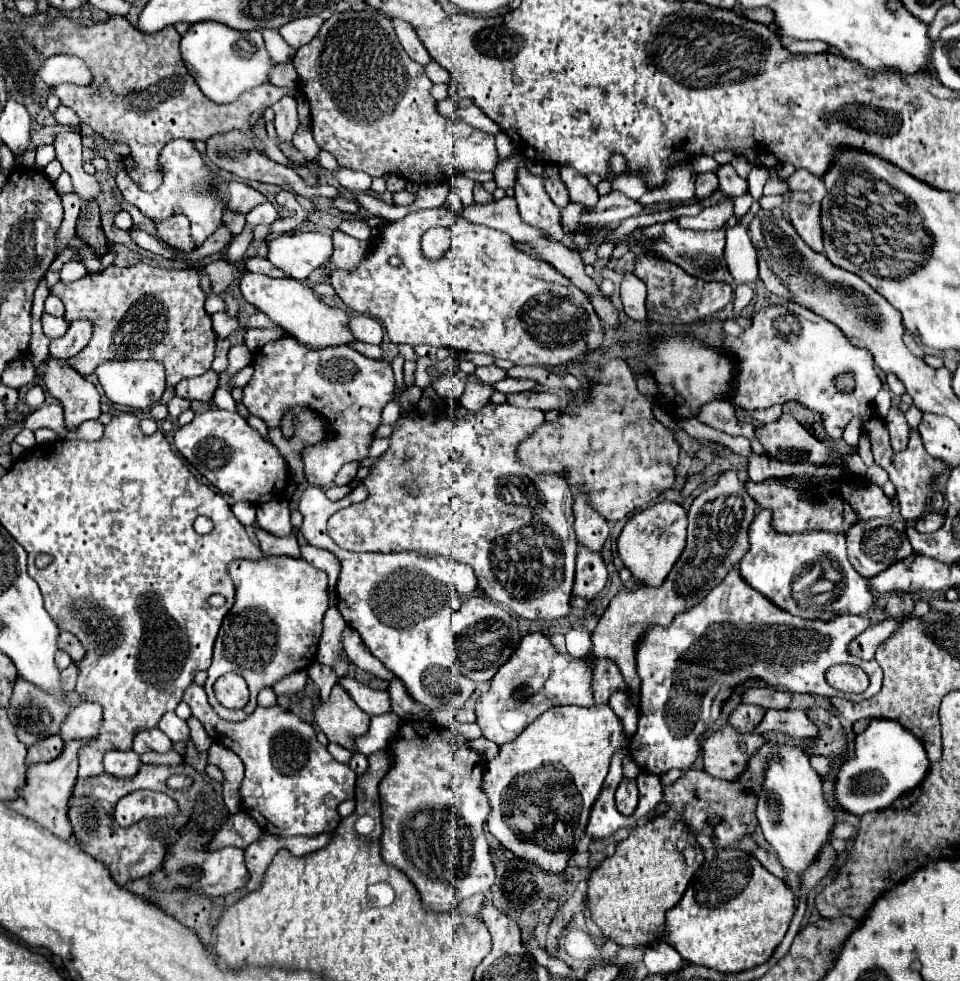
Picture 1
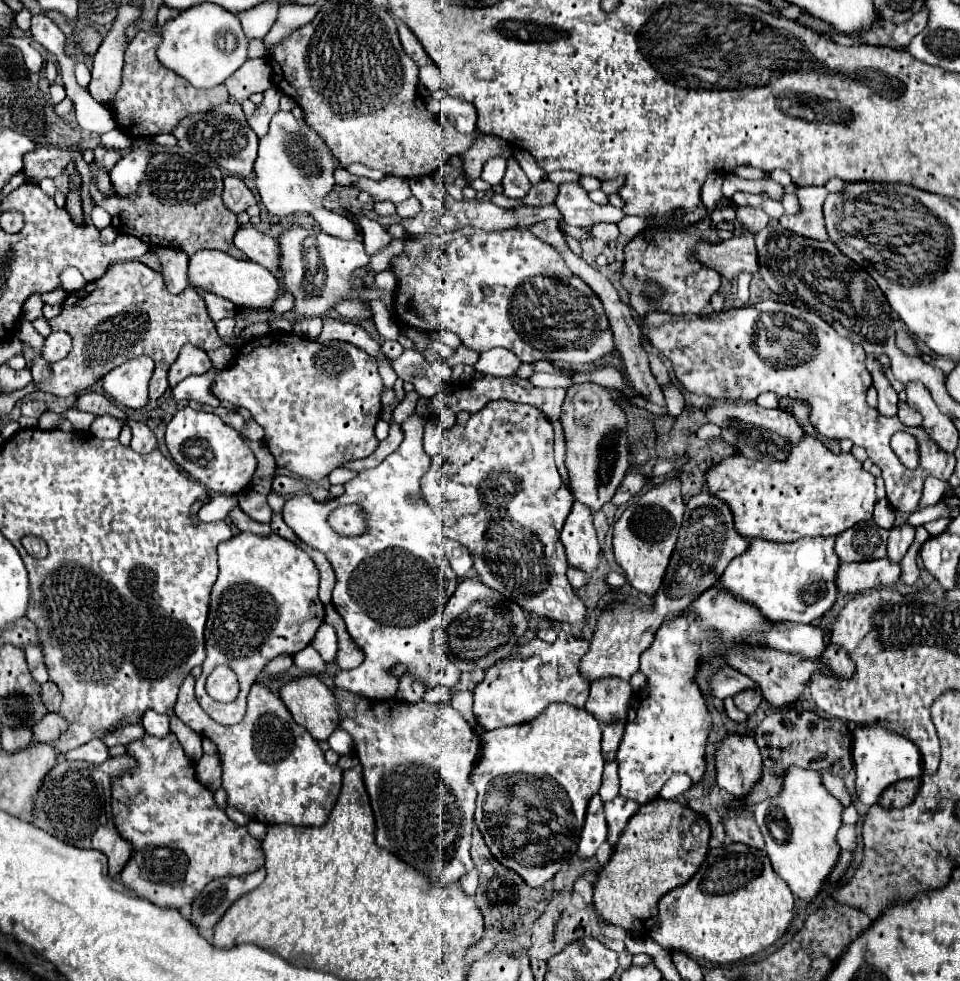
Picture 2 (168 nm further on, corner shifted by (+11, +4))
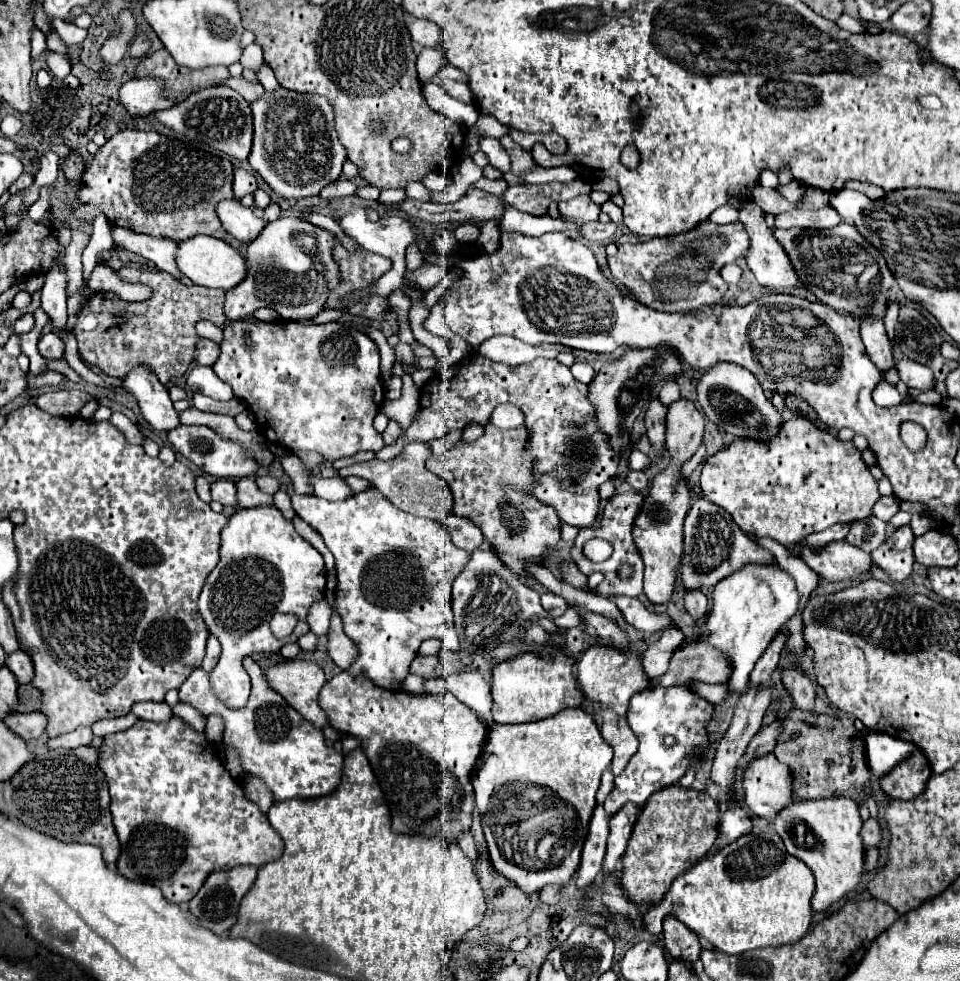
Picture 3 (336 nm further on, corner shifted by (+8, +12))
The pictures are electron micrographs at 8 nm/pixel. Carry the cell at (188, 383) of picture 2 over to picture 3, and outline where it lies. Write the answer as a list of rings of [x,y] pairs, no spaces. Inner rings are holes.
[[[193,367],[187,375],[187,387],[193,393],[203,393],[207,397],[213,397],[217,401],[229,401],[233,399],[233,391],[231,387],[221,381],[211,367]]]

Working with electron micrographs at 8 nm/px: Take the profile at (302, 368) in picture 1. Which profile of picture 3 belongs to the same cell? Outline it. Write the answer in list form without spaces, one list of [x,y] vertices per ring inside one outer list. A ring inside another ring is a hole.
[[[233,321],[223,329],[225,341],[213,371],[231,385],[235,397],[247,403],[255,415],[257,431],[269,441],[289,451],[315,451],[323,455],[325,463],[343,457],[353,457],[359,451],[379,451],[385,443],[381,433],[373,427],[373,417],[385,401],[385,389],[379,381],[379,349],[359,329],[349,323],[301,325],[295,321]],[[245,333],[251,333],[251,345],[245,343]]]

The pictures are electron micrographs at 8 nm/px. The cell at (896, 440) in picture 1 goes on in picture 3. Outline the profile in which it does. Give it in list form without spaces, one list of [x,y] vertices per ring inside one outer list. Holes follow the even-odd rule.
[[[861,321],[861,339],[863,345],[867,349],[869,359],[885,373],[889,371],[895,363],[893,363],[893,355],[891,355],[891,341],[885,333],[883,321]]]

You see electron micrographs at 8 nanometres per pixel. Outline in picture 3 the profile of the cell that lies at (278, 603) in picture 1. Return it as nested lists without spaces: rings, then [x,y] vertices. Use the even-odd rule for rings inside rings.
[[[273,505],[269,507],[253,507],[253,509],[239,509],[229,519],[227,527],[221,531],[221,561],[207,577],[207,583],[199,595],[199,611],[205,619],[205,625],[211,635],[215,635],[221,643],[221,657],[215,669],[209,673],[209,681],[213,693],[221,703],[229,709],[245,707],[251,691],[251,683],[247,679],[247,671],[241,665],[245,655],[257,653],[277,653],[285,643],[295,643],[301,635],[309,633],[307,613],[309,607],[325,597],[325,565],[321,553],[311,547],[295,529],[293,523],[287,521],[281,511]],[[275,613],[293,613],[297,617],[297,625],[293,633],[285,639],[277,639],[271,629],[269,621]]]

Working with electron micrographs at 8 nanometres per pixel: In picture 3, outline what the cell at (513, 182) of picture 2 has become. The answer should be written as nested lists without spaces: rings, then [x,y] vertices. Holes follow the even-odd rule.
[[[503,135],[503,139],[499,139],[499,141],[501,141],[501,145],[505,147],[505,151],[507,151],[509,157],[511,157],[511,173],[513,173],[515,177],[523,177],[525,173],[533,171],[533,167],[535,167],[537,163],[533,161],[533,157],[531,157],[529,151],[521,149],[509,135]]]

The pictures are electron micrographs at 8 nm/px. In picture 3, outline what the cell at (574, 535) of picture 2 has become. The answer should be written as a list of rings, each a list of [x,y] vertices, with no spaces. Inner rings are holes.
[[[469,355],[445,371],[435,371],[421,389],[429,389],[429,393],[421,391],[419,417],[399,435],[397,443],[385,445],[377,459],[389,461],[403,451],[405,443],[439,439],[447,431],[463,429],[469,421],[485,425],[499,403],[513,403],[525,415],[531,435],[527,449],[537,459],[535,479],[539,485],[533,489],[533,495],[543,503],[549,501],[567,525],[579,529],[595,525],[599,515],[597,487],[613,477],[619,455],[609,451],[605,435],[595,427],[593,407],[587,401],[587,385],[579,383],[569,367],[551,359],[535,359],[509,367],[481,355]]]

